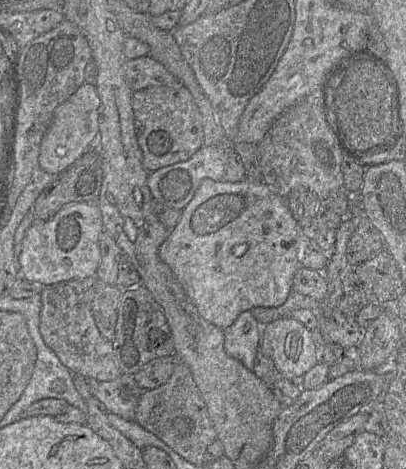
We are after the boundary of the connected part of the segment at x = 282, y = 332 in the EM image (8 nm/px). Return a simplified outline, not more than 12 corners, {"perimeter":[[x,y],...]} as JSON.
{"perimeter":[[290,316],[262,326],[258,350],[295,382],[320,361]]}

